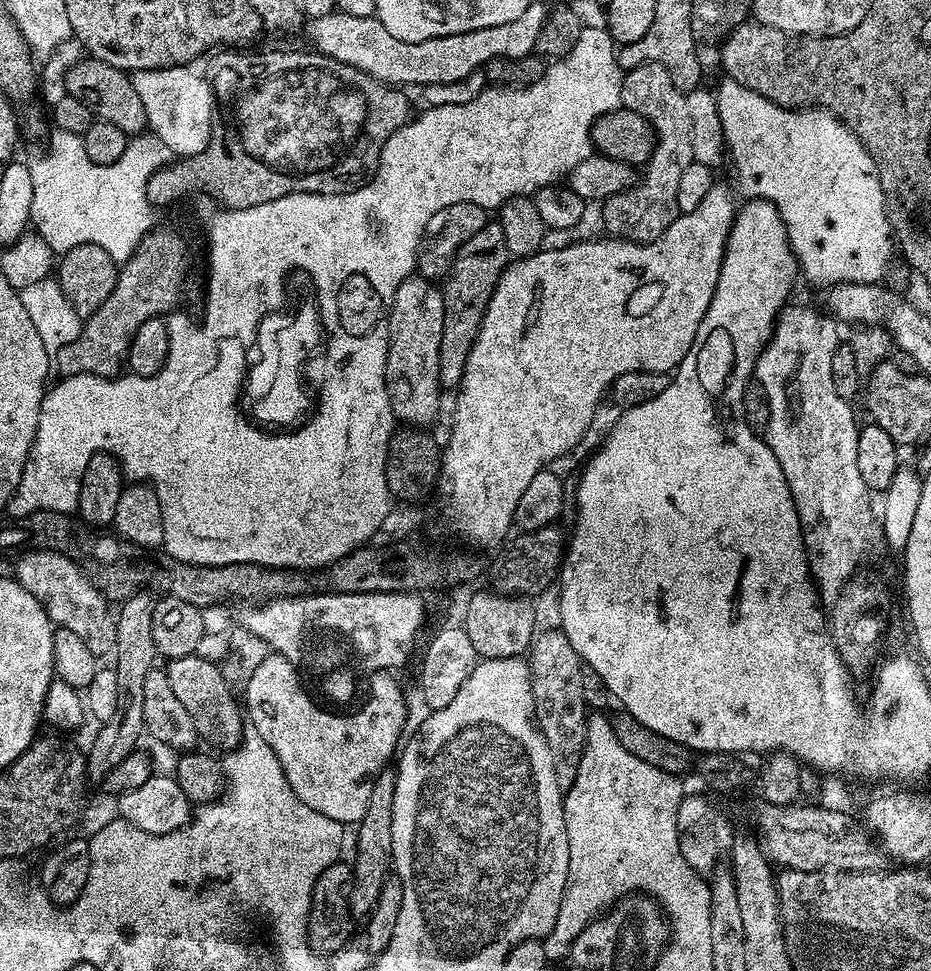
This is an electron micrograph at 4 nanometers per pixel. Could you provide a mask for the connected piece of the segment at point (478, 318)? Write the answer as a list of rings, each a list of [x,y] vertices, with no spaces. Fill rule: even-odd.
[[[489,222],[456,251],[456,259],[448,265],[442,284],[445,306],[445,324],[442,326],[440,348],[440,382],[445,389],[455,389],[466,370],[466,358],[474,346],[474,338],[480,329],[482,318],[488,309],[490,298],[498,278],[508,267],[510,257],[506,246],[506,234],[498,222]]]

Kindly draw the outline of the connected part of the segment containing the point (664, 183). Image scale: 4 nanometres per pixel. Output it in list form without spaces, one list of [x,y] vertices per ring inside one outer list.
[[[639,64],[624,72],[622,82],[622,94],[620,103],[623,107],[634,110],[634,114],[642,114],[650,122],[650,126],[656,132],[656,145],[652,151],[652,157],[648,160],[642,172],[642,179],[633,188],[627,188],[624,192],[614,194],[609,200],[603,201],[604,228],[609,237],[617,240],[632,240],[636,244],[645,244],[656,240],[671,224],[676,223],[677,216],[681,210],[678,206],[678,181],[686,170],[686,166],[694,163],[692,155],[694,146],[691,145],[691,114],[687,105],[685,93],[674,86],[674,78],[670,78],[663,66],[660,64]]]

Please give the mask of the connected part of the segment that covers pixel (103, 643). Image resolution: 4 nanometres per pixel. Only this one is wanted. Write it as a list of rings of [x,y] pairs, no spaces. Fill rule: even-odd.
[[[45,548],[21,551],[18,559],[20,561],[16,560],[14,564],[15,579],[19,580],[23,588],[30,590],[30,594],[34,594],[38,602],[42,602],[46,614],[56,628],[65,628],[78,634],[78,638],[82,638],[82,642],[86,642],[86,646],[98,658],[104,658],[107,652],[109,655],[115,649],[116,617],[113,609],[108,609],[111,608],[109,601],[104,599],[104,595],[90,582],[90,578],[76,561],[62,555],[61,552],[47,552]]]

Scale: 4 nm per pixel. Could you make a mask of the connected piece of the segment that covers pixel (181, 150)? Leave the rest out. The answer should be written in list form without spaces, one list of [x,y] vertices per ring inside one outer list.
[[[169,66],[131,73],[132,85],[134,90],[138,90],[142,110],[146,110],[147,127],[151,135],[159,143],[161,140],[170,151],[177,152],[175,155],[180,158],[202,154],[208,149],[212,136],[212,85],[204,76],[202,78],[192,70],[188,66]]]

